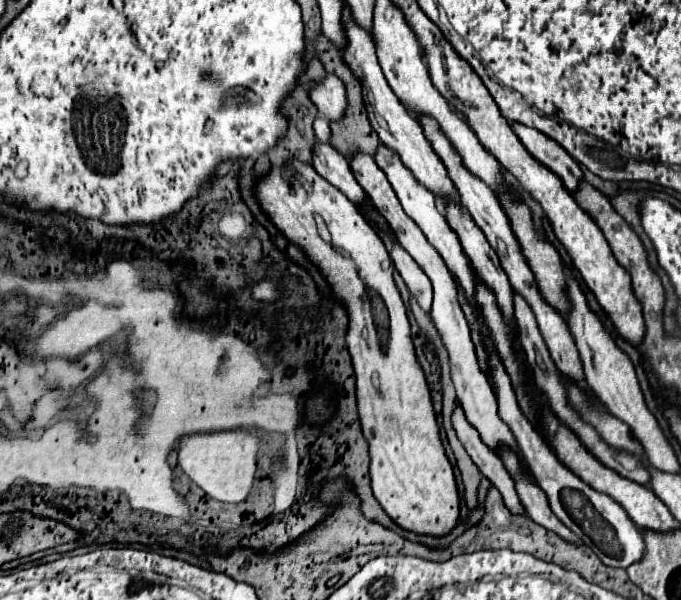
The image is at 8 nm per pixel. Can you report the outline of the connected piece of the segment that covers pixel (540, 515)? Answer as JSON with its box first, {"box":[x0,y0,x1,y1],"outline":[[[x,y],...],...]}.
{"box":[501,449,583,545],"outline":[[[501,449],[501,459],[503,459],[503,465],[505,469],[511,473],[513,481],[515,481],[515,489],[519,493],[519,499],[521,503],[525,505],[525,511],[527,515],[541,527],[557,533],[559,537],[563,537],[563,541],[571,541],[573,545],[583,545],[581,539],[577,539],[575,533],[571,533],[555,515],[553,511],[549,509],[549,503],[547,503],[547,497],[543,493],[543,489],[539,485],[535,485],[521,469],[521,461],[517,459],[515,453],[511,453],[509,449]]]}

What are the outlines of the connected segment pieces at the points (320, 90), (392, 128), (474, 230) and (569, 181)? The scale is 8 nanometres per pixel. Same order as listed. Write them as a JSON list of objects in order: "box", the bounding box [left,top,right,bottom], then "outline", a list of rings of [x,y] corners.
[{"box":[309,75,347,121],"outline":[[[327,75],[309,93],[311,93],[309,99],[317,107],[319,115],[323,115],[329,121],[343,117],[347,99],[345,99],[345,87],[341,79],[337,79],[335,75]]]},{"box":[341,5,457,203],"outline":[[[345,5],[345,31],[349,33],[349,45],[345,45],[345,49],[341,49],[341,59],[351,69],[351,73],[361,81],[363,105],[365,105],[369,123],[373,125],[373,131],[379,135],[379,139],[387,147],[391,147],[393,151],[399,153],[405,167],[409,167],[413,171],[413,175],[417,177],[417,181],[421,185],[425,185],[429,191],[435,193],[439,203],[447,201],[447,199],[457,199],[457,191],[453,189],[453,181],[449,179],[445,165],[441,163],[441,159],[437,159],[435,151],[429,147],[429,141],[425,139],[421,125],[417,121],[413,121],[413,115],[409,115],[409,111],[401,105],[401,101],[397,101],[397,95],[389,89],[389,83],[385,81],[383,71],[377,61],[377,55],[375,55],[373,39],[357,23],[353,23],[349,5]]]},{"box":[445,201,513,319],"outline":[[[447,201],[447,203],[445,203],[445,217],[447,217],[449,225],[453,225],[453,231],[457,233],[457,237],[459,237],[459,241],[461,241],[461,247],[465,249],[465,255],[469,257],[469,261],[471,261],[475,273],[481,277],[483,283],[487,283],[487,285],[493,289],[493,293],[495,293],[495,297],[497,297],[497,303],[499,303],[499,307],[501,307],[501,313],[505,313],[507,319],[513,319],[513,287],[511,287],[509,279],[505,277],[505,271],[501,269],[501,263],[499,263],[497,253],[491,249],[489,241],[485,241],[485,235],[483,235],[481,229],[475,225],[473,217],[469,217],[469,213],[467,213],[459,203]]]},{"box":[515,123,583,195],"outline":[[[515,123],[515,135],[521,139],[525,149],[541,165],[545,165],[549,171],[553,171],[561,179],[561,183],[565,185],[565,189],[571,195],[579,189],[579,183],[583,181],[583,173],[581,173],[579,165],[573,161],[573,157],[561,145],[557,145],[553,139],[541,135],[537,129],[529,129],[519,123]]]}]

